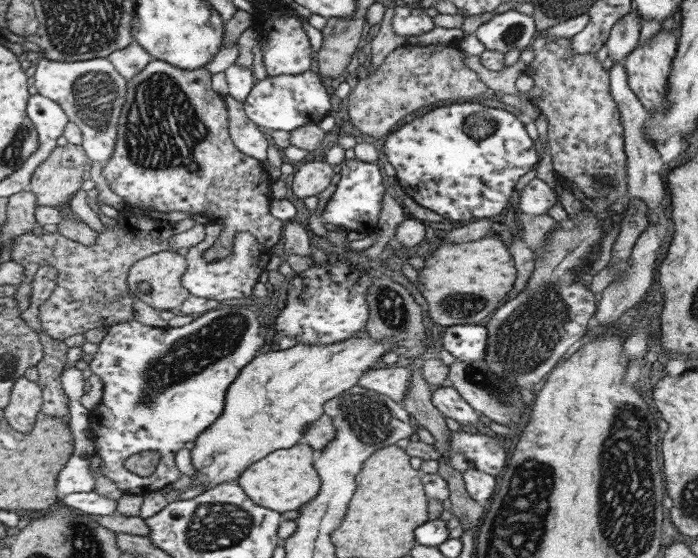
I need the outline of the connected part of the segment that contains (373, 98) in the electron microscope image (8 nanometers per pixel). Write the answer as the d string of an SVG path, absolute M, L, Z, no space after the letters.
M459 41L447 45L409 45L391 51L373 73L361 79L345 96L343 105L351 124L365 139L380 145L391 131L400 126L401 118L411 112L455 104L453 100L482 99L486 84L476 72L465 66L464 52L458 44Z

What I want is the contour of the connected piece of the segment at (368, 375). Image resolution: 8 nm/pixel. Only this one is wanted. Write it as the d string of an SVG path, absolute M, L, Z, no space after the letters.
M373 366L365 369L358 376L356 384L361 388L371 389L379 394L388 396L396 403L401 402L410 377L410 367Z

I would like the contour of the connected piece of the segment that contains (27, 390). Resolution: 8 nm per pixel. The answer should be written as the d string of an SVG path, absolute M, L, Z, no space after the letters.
M25 377L16 378L8 403L2 408L2 416L14 431L29 432L40 411L41 401L41 391L37 383Z

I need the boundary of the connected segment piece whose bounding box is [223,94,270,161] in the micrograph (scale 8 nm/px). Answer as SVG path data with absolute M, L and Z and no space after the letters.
M229 94L223 96L223 99L228 114L228 135L233 146L255 160L264 161L265 150L270 143L268 138L244 113L241 101L235 100Z

